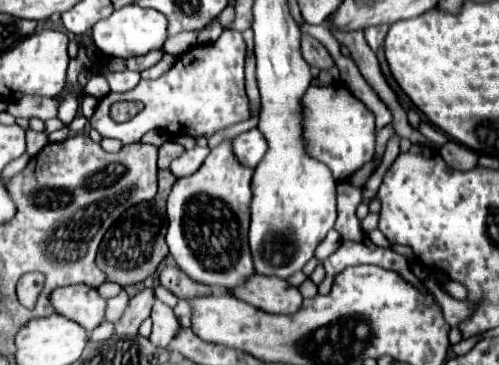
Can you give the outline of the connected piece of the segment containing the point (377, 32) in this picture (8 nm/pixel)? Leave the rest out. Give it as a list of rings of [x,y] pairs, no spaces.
[[[382,24],[382,26],[372,26],[372,28],[366,28],[366,30],[364,30],[366,42],[368,42],[368,46],[370,46],[374,52],[382,48],[384,38],[386,38],[386,34],[388,34],[388,28],[390,28],[390,26]]]

